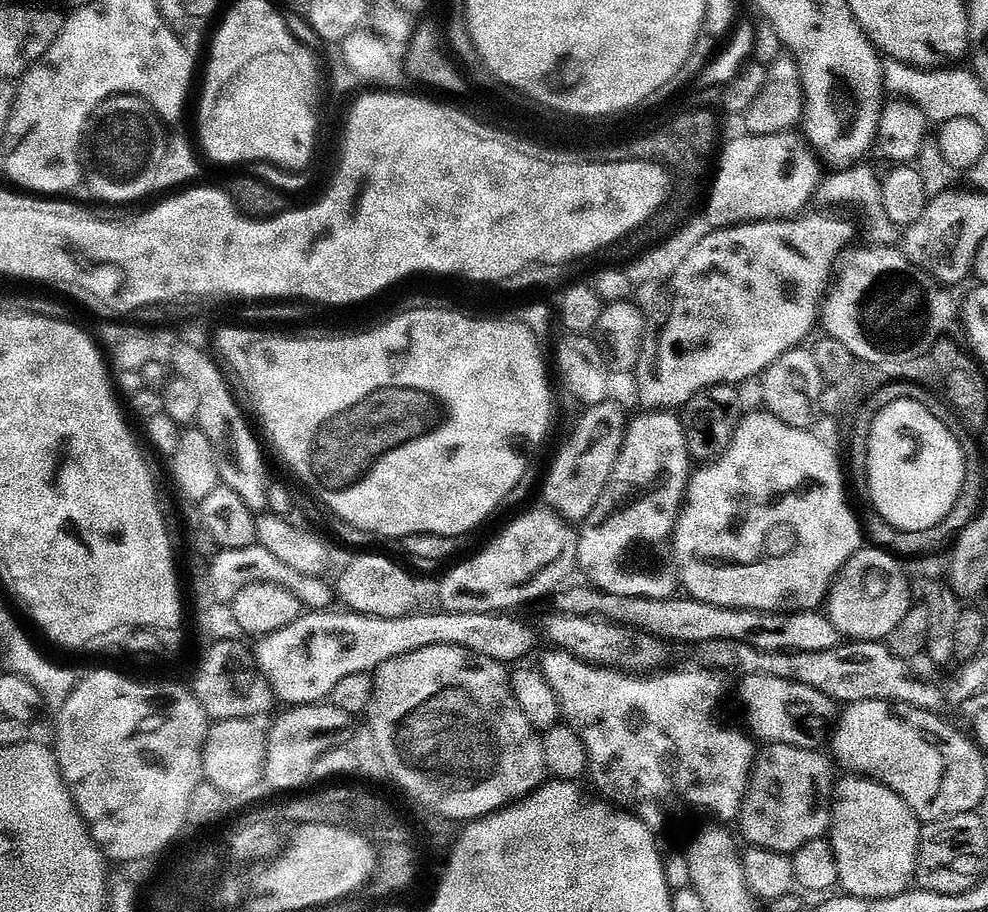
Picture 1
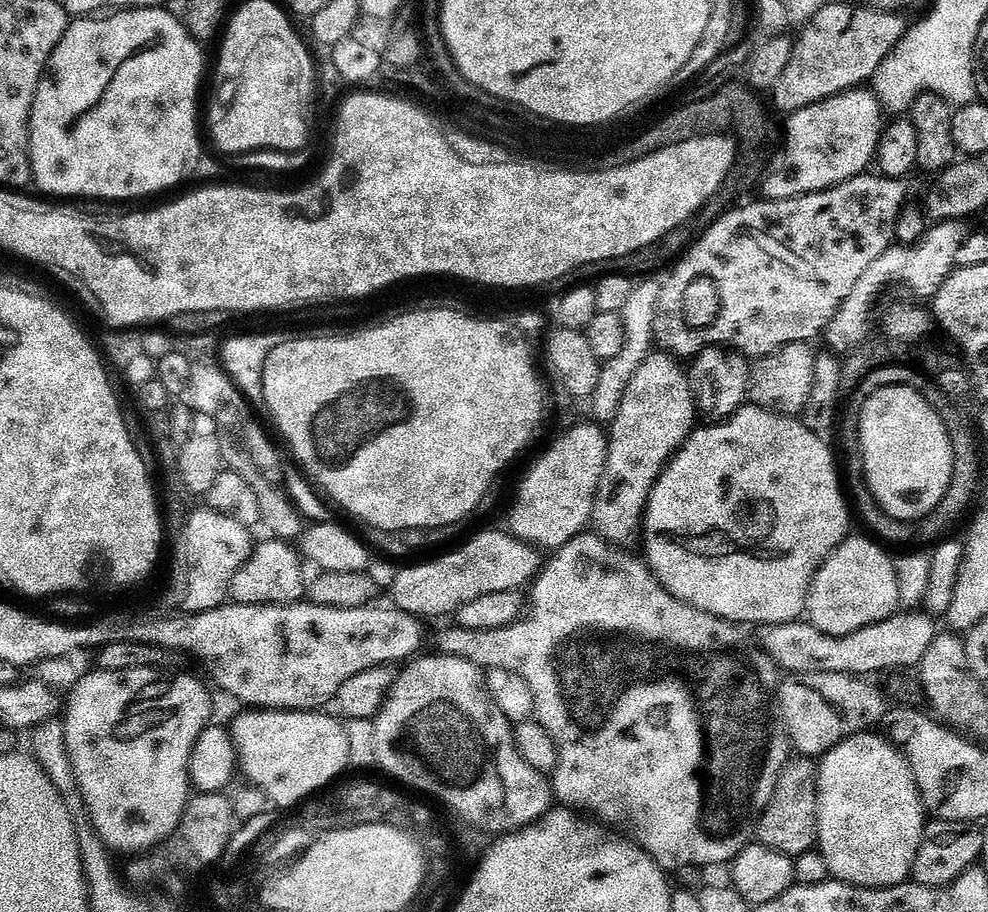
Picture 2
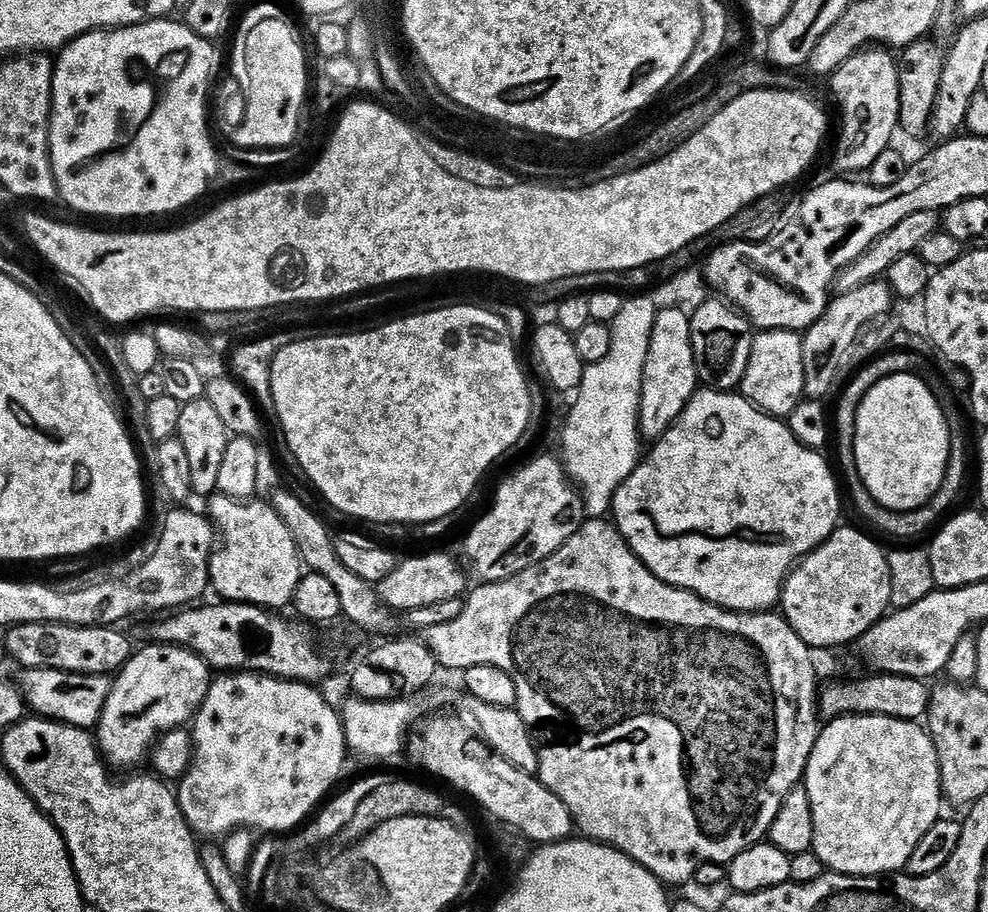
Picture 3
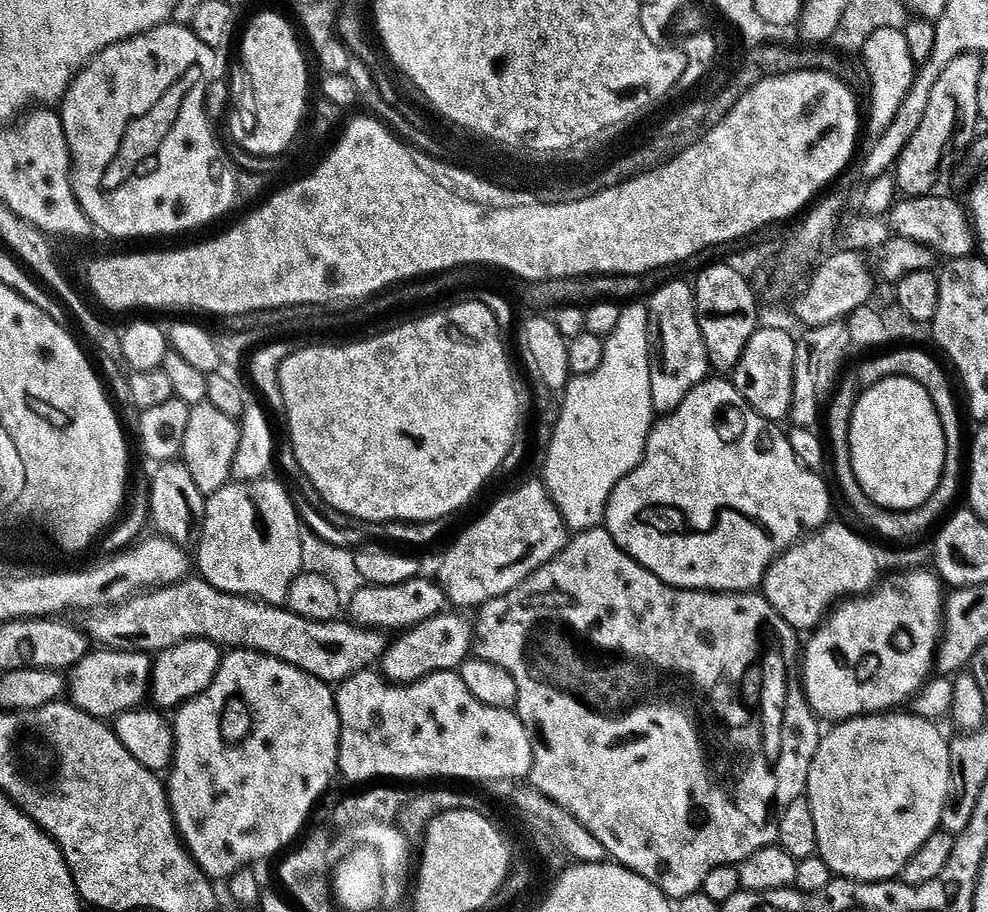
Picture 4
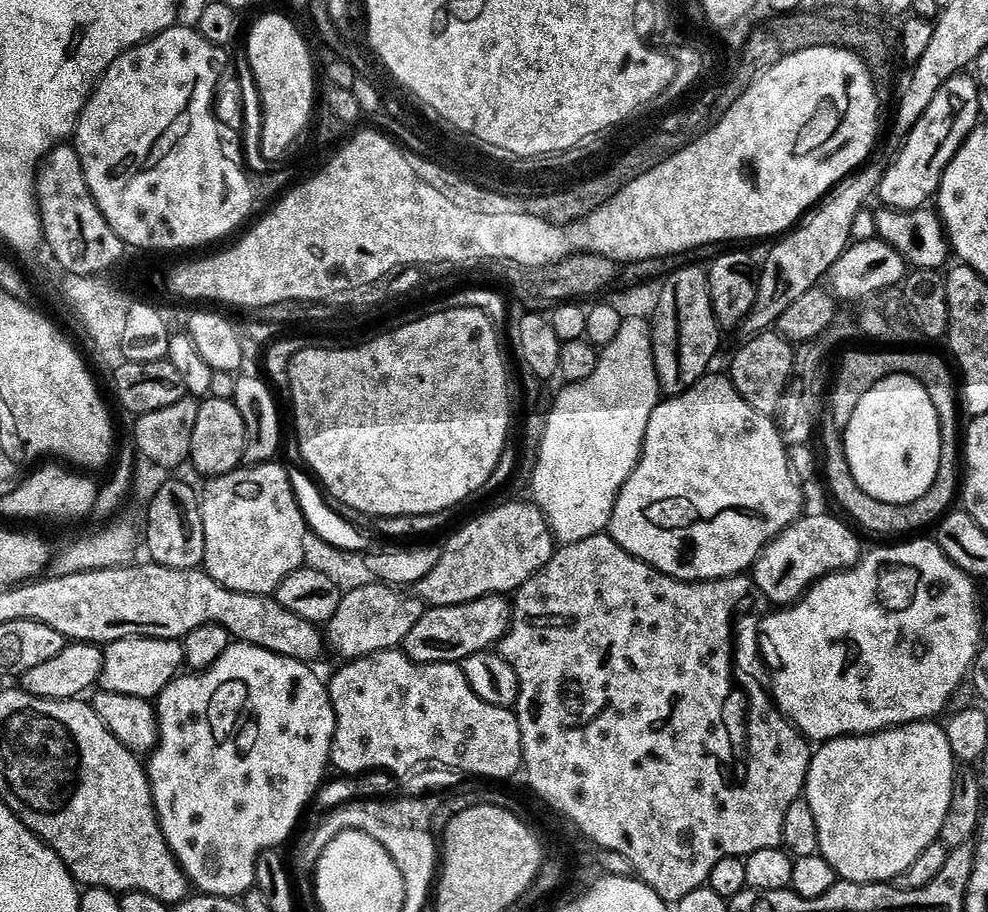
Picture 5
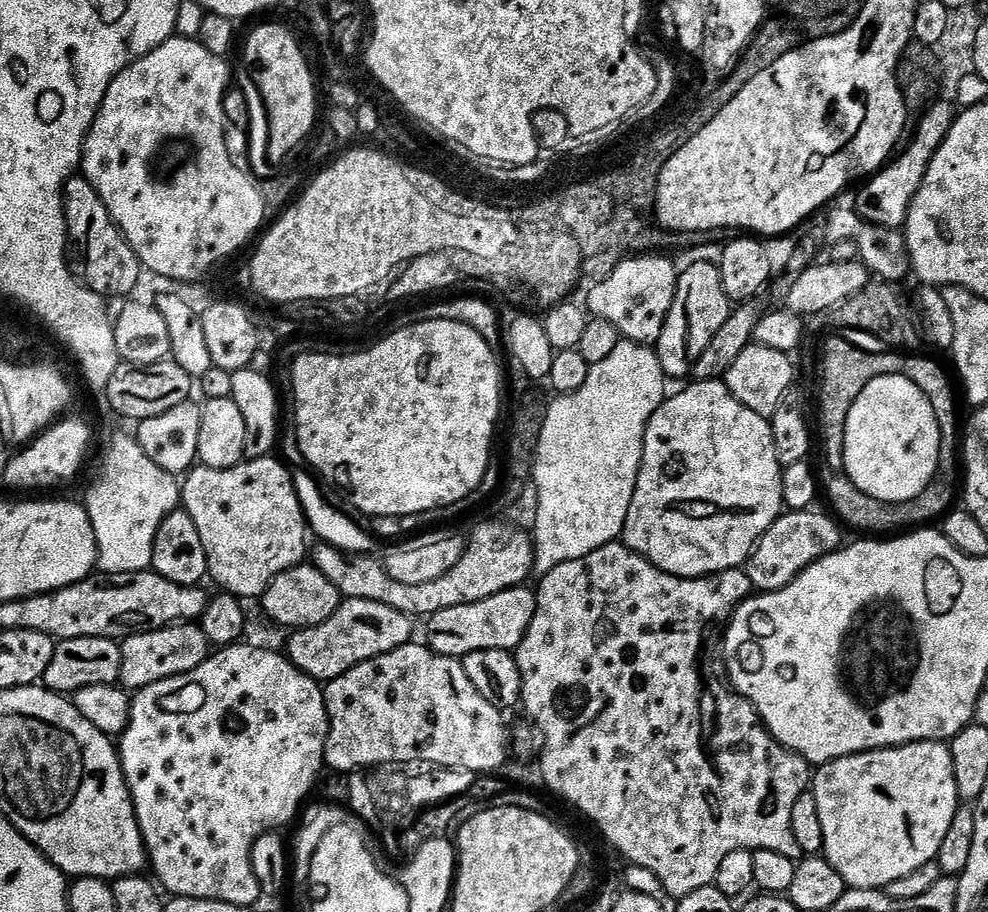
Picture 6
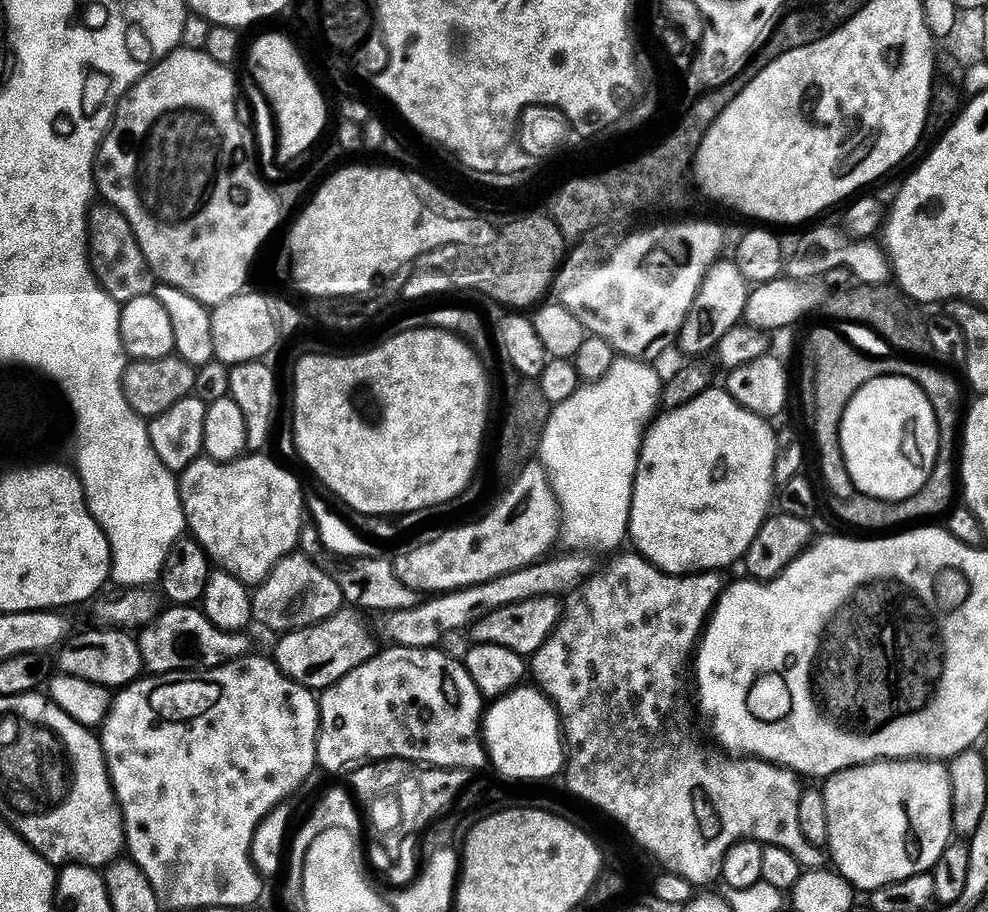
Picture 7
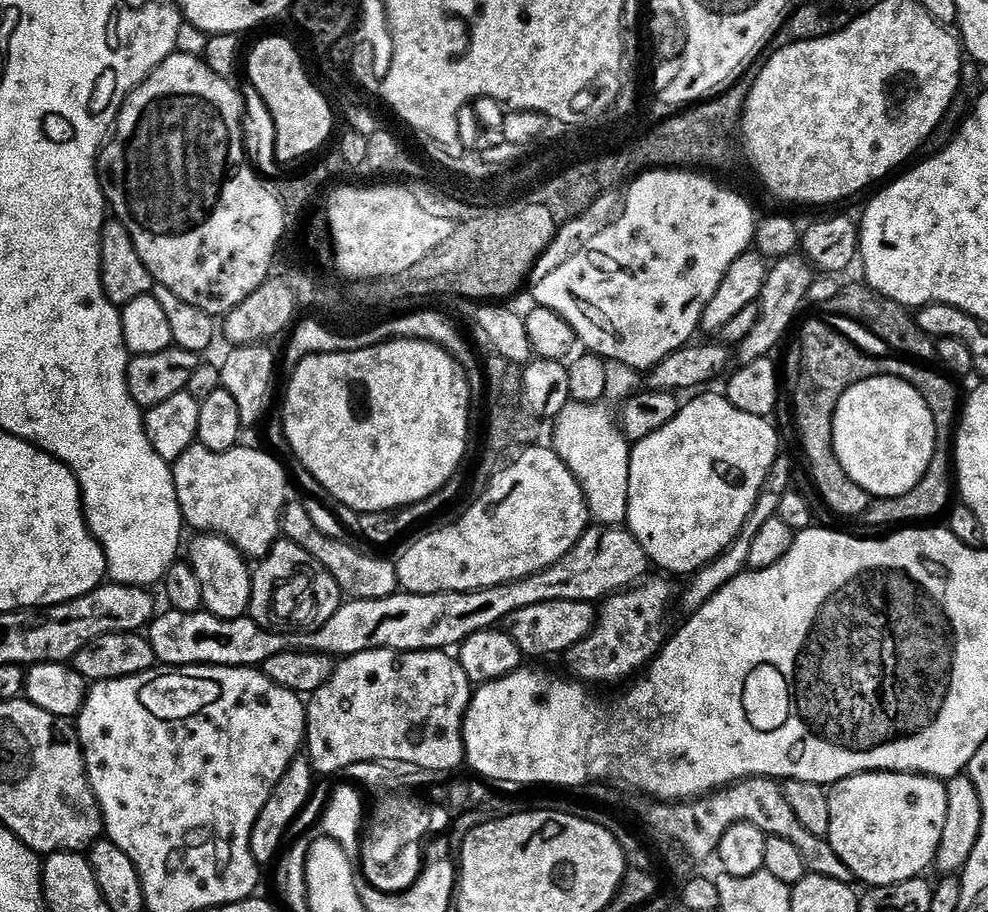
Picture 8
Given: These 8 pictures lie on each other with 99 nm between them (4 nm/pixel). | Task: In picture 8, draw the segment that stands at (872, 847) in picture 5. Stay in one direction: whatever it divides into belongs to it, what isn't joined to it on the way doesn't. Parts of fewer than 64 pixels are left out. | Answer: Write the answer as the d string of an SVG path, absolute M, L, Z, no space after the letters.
M863 772L831 785L828 797L831 824L826 838L838 858L850 866L853 877L864 886L877 888L915 880L935 865L948 813L945 781L935 776L918 776L915 772Z

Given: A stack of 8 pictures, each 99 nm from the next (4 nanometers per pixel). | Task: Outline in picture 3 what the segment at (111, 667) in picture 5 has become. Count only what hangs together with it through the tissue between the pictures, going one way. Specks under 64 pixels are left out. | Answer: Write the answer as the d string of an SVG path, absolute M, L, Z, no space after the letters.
M25 668L19 673L18 687L24 693L24 703L37 717L57 720L71 728L95 729L106 706L113 681L106 676L83 676L77 672L53 668Z

